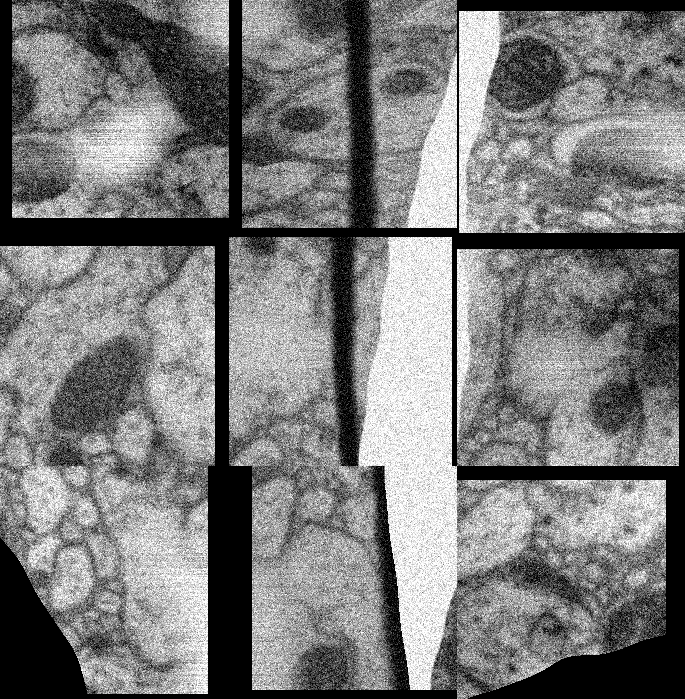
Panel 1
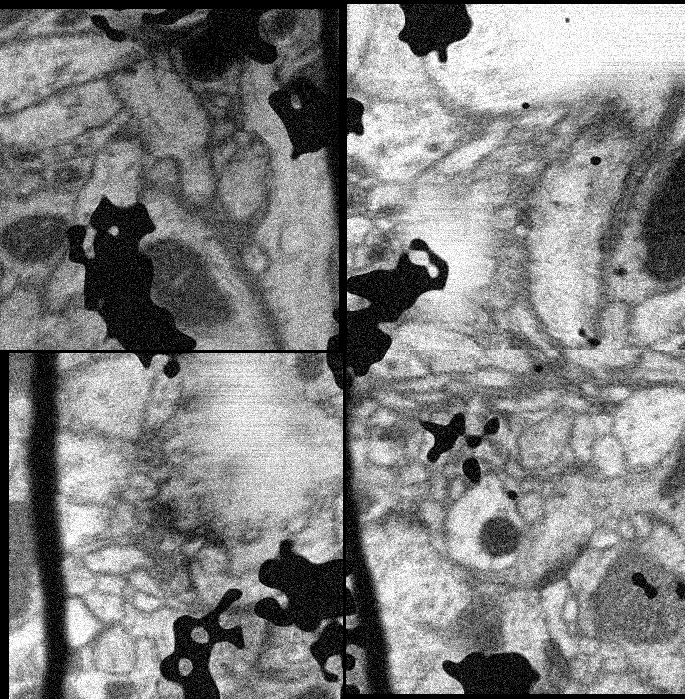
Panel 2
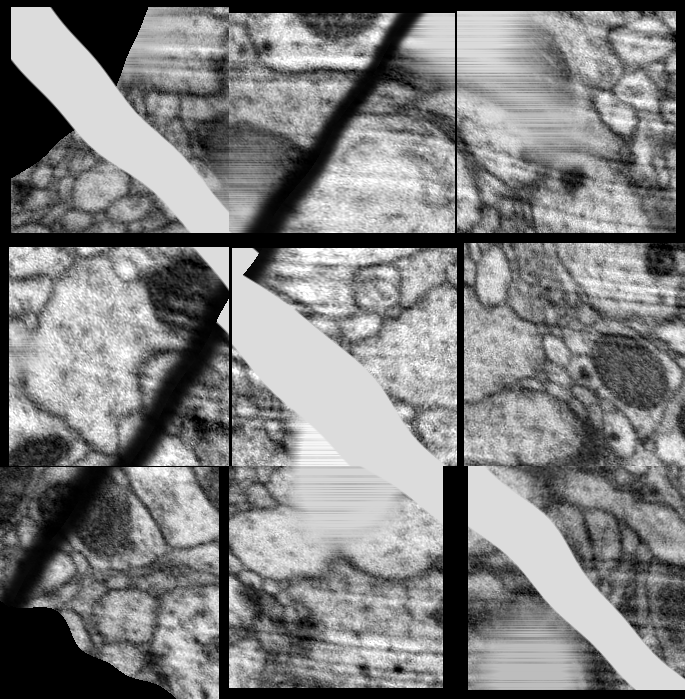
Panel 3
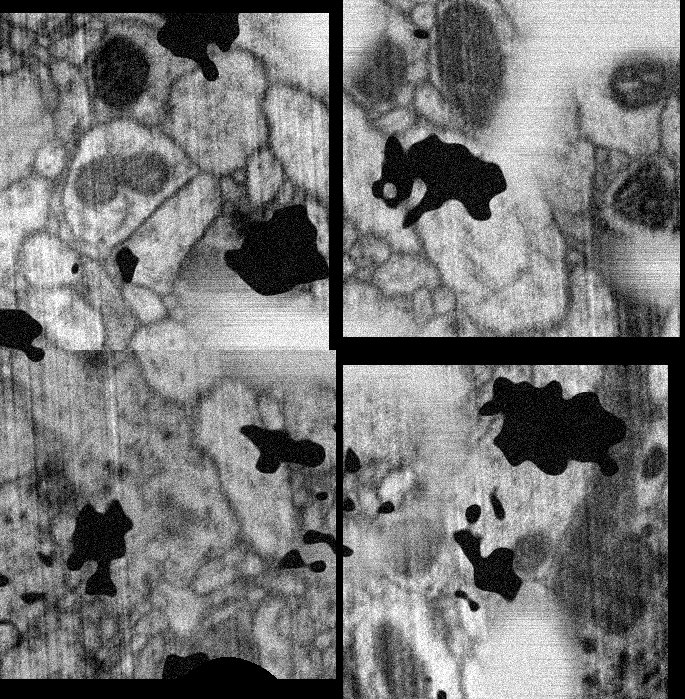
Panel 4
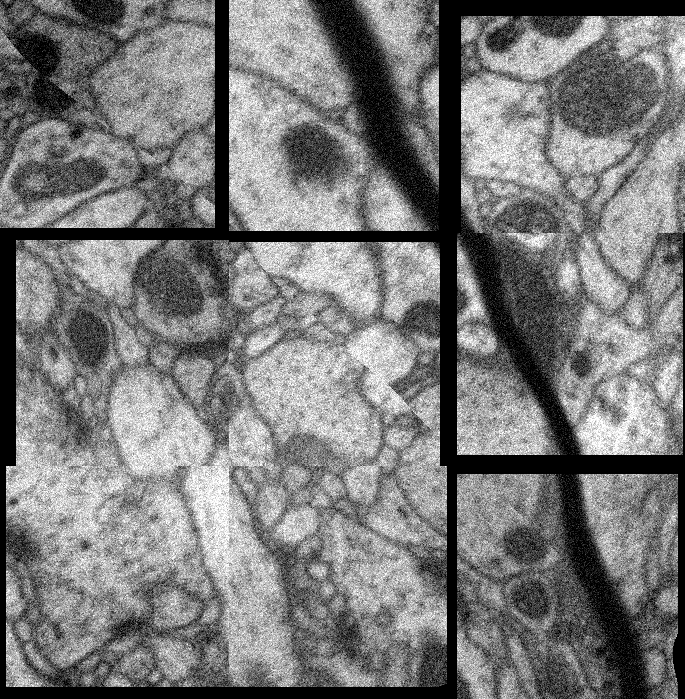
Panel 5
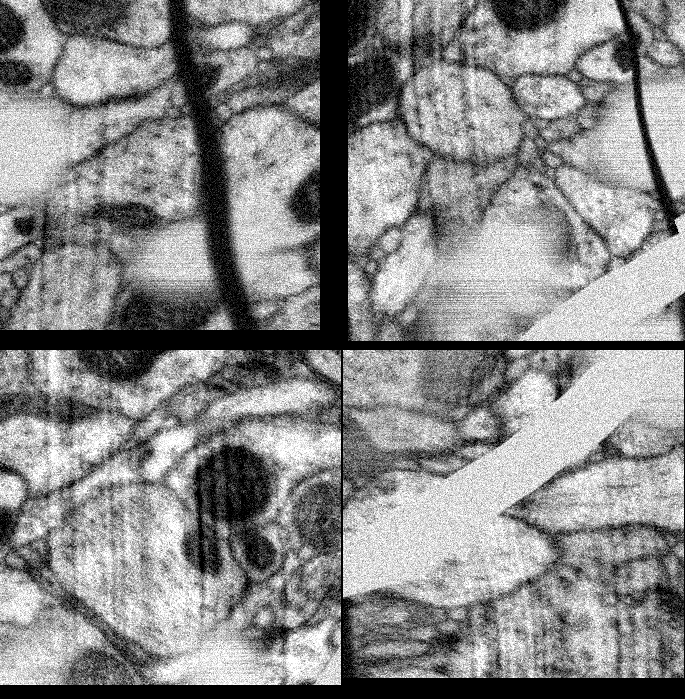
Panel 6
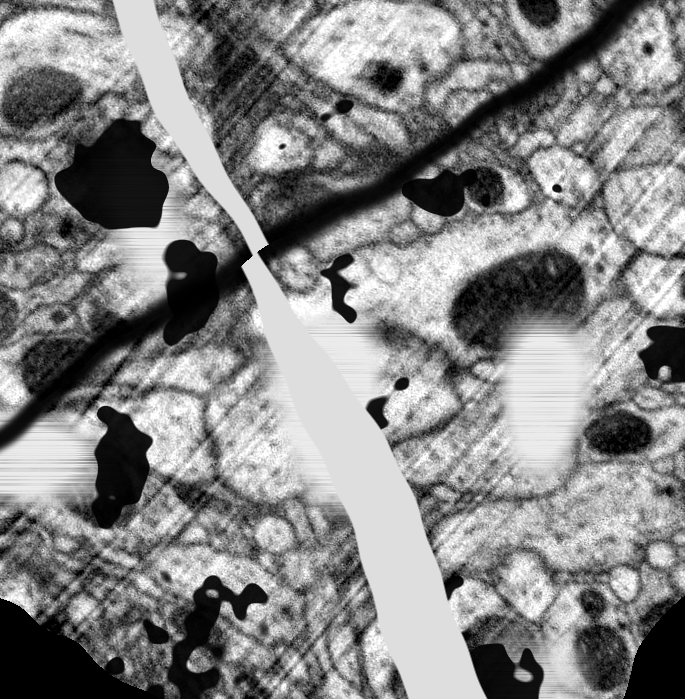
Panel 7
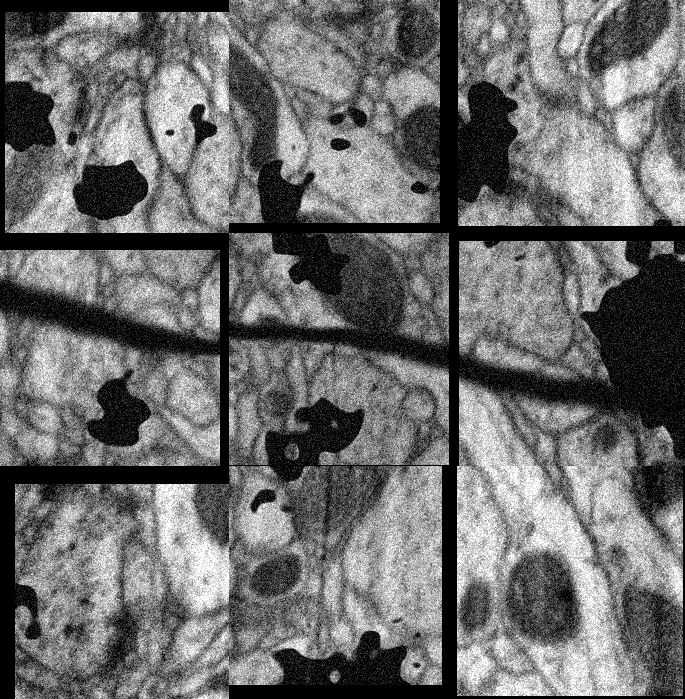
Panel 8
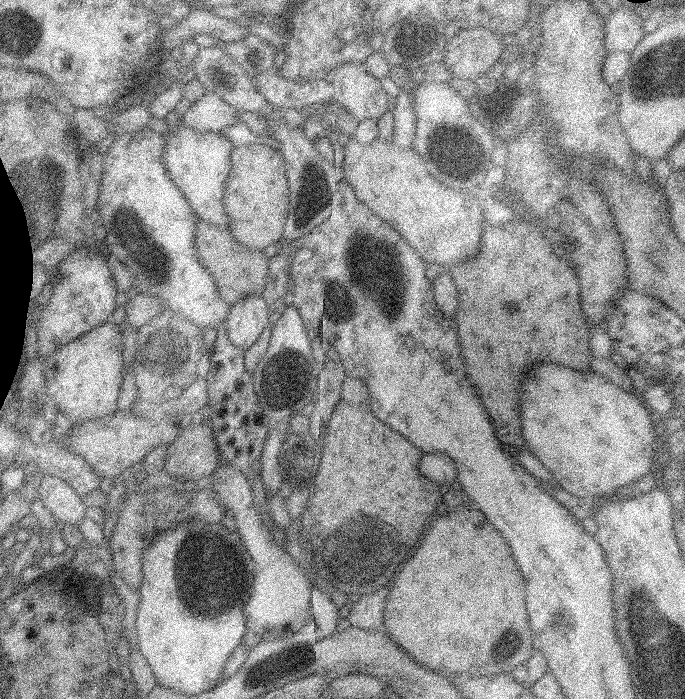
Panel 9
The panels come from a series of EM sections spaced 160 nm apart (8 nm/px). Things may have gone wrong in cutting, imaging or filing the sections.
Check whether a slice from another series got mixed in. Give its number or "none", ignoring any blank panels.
2

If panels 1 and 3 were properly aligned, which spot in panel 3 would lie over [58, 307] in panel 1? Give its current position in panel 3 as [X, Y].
[251, 76]

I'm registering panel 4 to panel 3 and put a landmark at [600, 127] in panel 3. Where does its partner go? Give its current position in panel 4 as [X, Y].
[637, 406]

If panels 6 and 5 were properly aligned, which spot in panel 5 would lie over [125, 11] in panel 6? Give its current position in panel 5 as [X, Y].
[587, 126]

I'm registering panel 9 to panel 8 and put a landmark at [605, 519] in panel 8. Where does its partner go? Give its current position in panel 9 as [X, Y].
[629, 563]

